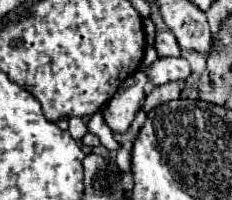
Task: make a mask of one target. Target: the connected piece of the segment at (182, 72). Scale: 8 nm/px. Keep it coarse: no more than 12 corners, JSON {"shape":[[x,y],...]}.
{"shape":[[157,58],[141,66],[155,84],[185,80],[191,70],[183,58]]}

